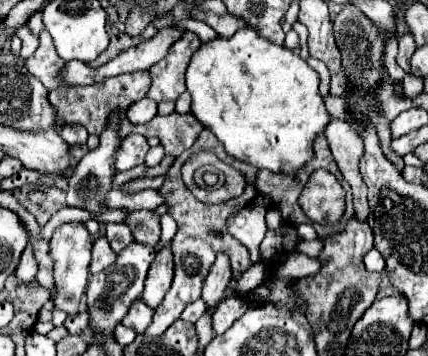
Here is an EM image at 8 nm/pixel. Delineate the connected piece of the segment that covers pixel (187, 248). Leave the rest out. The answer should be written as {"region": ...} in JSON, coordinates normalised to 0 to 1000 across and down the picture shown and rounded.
{"region":[[[484,360],[465,376],[465,388],[456,393],[456,404],[437,419],[437,427],[428,427],[418,444],[409,444],[409,455],[404,455],[404,466],[400,466],[400,478],[395,478],[395,489],[390,489],[390,506],[386,506],[386,517],[381,517],[376,534],[371,534],[371,539],[390,556],[386,573],[395,579],[395,601],[409,612],[409,624],[414,624],[414,635],[418,635],[418,646],[414,646],[414,657],[409,657],[409,669],[404,669],[409,781],[404,781],[404,798],[400,798],[395,820],[386,826],[381,848],[362,865],[357,904],[353,904],[353,916],[339,927],[339,944],[371,944],[371,938],[381,938],[381,927],[386,927],[390,916],[400,916],[400,904],[409,904],[409,899],[423,888],[423,876],[432,871],[432,860],[446,854],[446,848],[456,848],[456,843],[470,831],[474,787],[479,787],[479,775],[484,775],[484,764],[488,764],[488,753],[493,753],[502,719],[512,713],[512,697],[549,697],[549,725],[535,719],[535,725],[540,725],[540,753],[544,753],[544,770],[549,770],[549,775],[563,770],[568,758],[577,758],[577,753],[586,747],[577,697],[568,697],[568,685],[558,685],[558,674],[549,674],[544,663],[530,663],[526,624],[530,624],[530,607],[558,596],[558,584],[572,584],[582,567],[596,562],[596,551],[600,551],[596,522],[591,522],[591,517],[577,517],[577,528],[572,528],[572,539],[568,539],[563,551],[540,556],[540,562],[530,562],[530,567],[521,567],[521,573],[465,573],[465,562],[442,539],[442,528],[428,517],[428,500],[423,500],[423,466],[432,461],[432,449],[437,449],[446,433],[460,433],[465,421],[488,421],[488,427],[507,433],[521,455],[530,455],[530,461],[549,466],[554,478],[563,478],[563,483],[577,494],[582,511],[596,506],[600,472],[591,472],[586,461],[572,461],[572,455],[563,455],[563,449],[535,438],[535,433],[521,421],[521,410],[512,404],[512,393],[502,388],[502,376],[498,376],[493,365],[484,365]]]}

